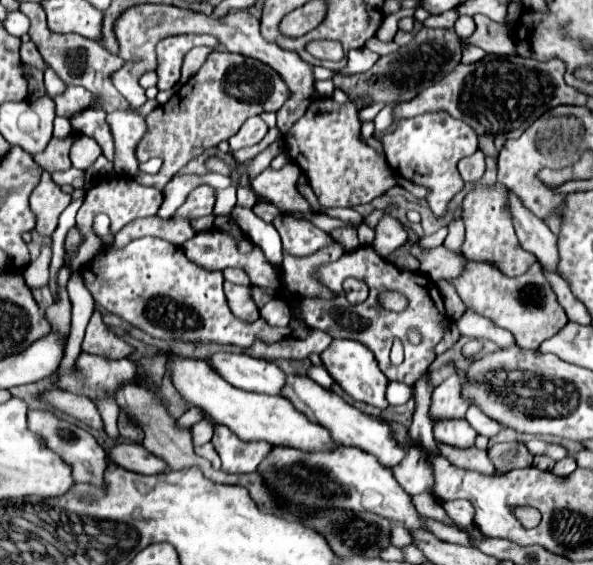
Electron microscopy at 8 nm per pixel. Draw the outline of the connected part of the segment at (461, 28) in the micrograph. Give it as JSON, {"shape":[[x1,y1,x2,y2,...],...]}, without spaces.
{"shape":[[458,17,454,29,456,29,456,33,458,33,460,37,470,37,470,35,474,33,476,25,474,25,474,19,472,19,472,17]]}

